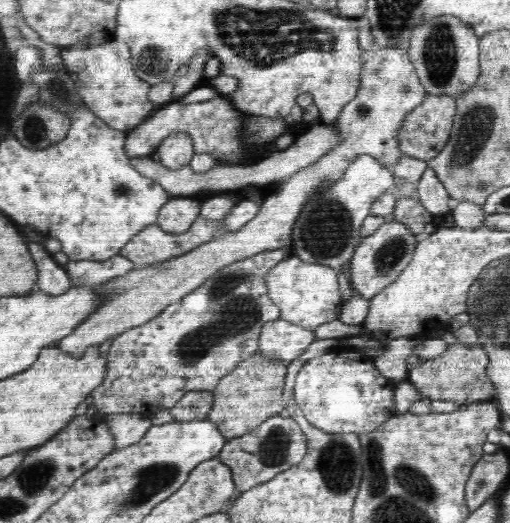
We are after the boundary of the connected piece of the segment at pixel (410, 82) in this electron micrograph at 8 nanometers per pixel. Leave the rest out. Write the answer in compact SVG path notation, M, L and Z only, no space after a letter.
M381 47L372 50L365 57L363 70L359 74L359 92L343 107L335 125L338 138L342 138L331 150L328 150L317 162L299 170L289 180L276 188L262 202L259 213L243 225L241 230L226 237L216 238L180 257L173 257L161 264L153 264L144 269L133 269L123 276L105 283L105 291L112 292L106 297L103 306L91 317L76 326L65 338L57 342L61 349L75 358L80 358L87 348L100 345L111 336L141 326L161 314L167 306L180 302L186 294L199 288L217 270L233 262L243 260L269 250L290 250L291 235L295 222L303 208L312 200L317 190L337 183L347 171L353 158L369 154L377 158L383 166L392 168L404 156L399 147L397 132L405 122L407 114L419 106L426 96L416 73L414 64L408 57L407 48Z

